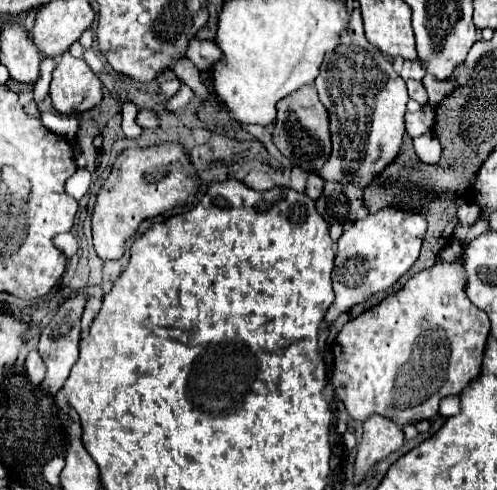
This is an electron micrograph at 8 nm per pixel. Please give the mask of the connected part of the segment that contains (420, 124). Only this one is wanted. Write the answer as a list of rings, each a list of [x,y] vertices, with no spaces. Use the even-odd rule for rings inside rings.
[[[425,107],[423,113],[407,113],[407,115],[405,115],[407,133],[409,133],[411,137],[419,137],[419,135],[431,131],[433,119],[435,119],[435,113],[433,113],[431,107]]]

